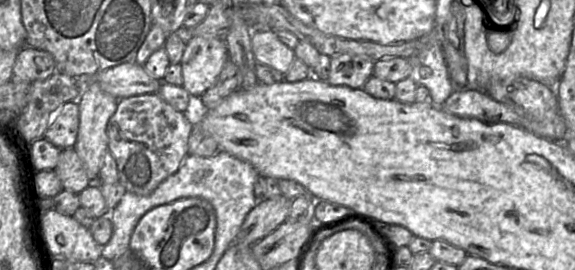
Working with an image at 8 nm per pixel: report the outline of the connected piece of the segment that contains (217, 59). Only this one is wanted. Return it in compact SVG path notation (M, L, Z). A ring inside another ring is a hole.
M191 38L180 63L184 89L191 96L200 98L215 85L228 59L224 38Z

